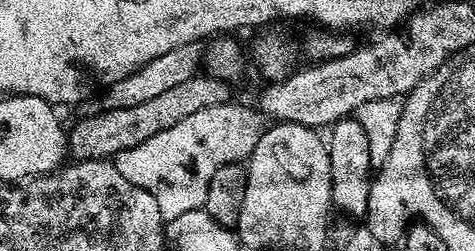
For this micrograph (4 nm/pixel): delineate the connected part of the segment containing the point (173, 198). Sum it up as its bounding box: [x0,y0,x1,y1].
[112,101,267,221]

